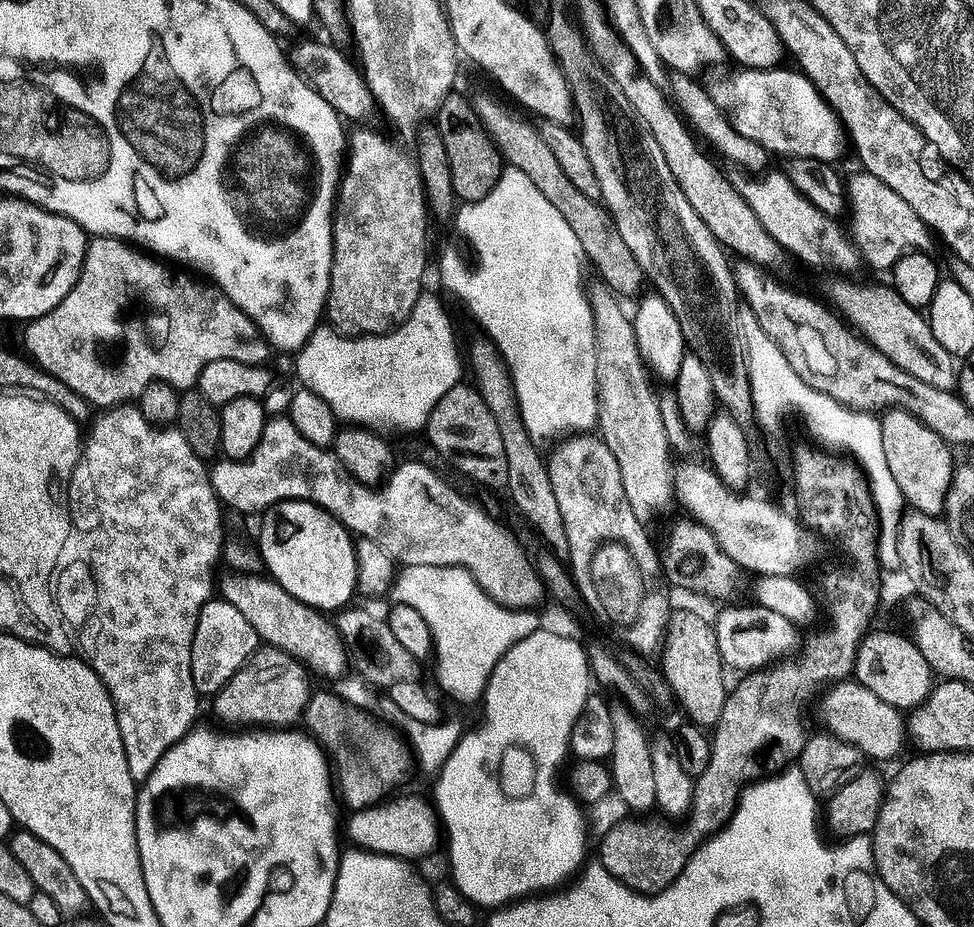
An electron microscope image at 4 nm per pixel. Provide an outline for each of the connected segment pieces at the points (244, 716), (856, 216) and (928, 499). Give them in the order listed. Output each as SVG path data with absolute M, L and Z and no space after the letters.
M261 647L228 685L216 693L216 716L240 730L288 730L299 725L312 701L314 687L309 669L277 648Z
M866 171L857 172L857 176L848 176L846 180L847 207L850 216L852 214L850 236L863 256L863 263L888 274L911 252L931 253L933 233L922 222L922 218L910 210L910 202L902 202L902 198L898 198L898 194L894 194L886 182L874 178Z
M893 408L883 413L884 420L884 460L896 479L902 495L908 499L913 511L939 517L944 512L944 502L948 487L952 485L952 475L956 472L957 461L952 461L953 449L934 430L926 427L918 417L905 408Z

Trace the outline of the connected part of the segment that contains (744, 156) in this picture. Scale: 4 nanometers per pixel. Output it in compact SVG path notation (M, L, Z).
M672 72L670 76L671 91L673 92L674 90L676 94L675 96L673 92L675 103L678 105L679 111L682 113L685 121L690 125L691 131L717 157L725 156L736 167L736 170L739 170L741 173L767 173L770 168L770 165L768 165L768 160L770 160L769 152L758 142L754 142L750 138L738 134L738 130L732 125L732 121L728 119L728 115L722 110L718 110L711 91L705 85L703 88L696 80L699 79L693 78L686 72Z

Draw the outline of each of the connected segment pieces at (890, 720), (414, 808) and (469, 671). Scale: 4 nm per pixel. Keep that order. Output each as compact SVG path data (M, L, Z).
M843 682L829 687L823 700L823 727L833 736L858 746L869 761L896 760L903 754L904 743L907 745L910 737L906 716L901 709L882 702L878 694L866 690L858 682Z
M406 796L390 804L379 804L375 808L353 813L346 824L346 836L363 851L375 852L377 855L394 856L417 862L432 855L442 842L442 828L435 807L418 796Z
M450 565L442 567L406 566L395 581L393 601L398 604L419 607L422 618L432 630L434 656L438 662L438 678L443 690L456 702L470 704L479 703L485 690L488 689L490 678L497 668L498 662L520 641L524 641L530 634L541 631L537 613L518 610L511 612L493 602L472 575L464 568Z

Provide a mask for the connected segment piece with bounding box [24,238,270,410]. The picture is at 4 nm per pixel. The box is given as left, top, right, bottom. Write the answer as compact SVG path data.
M111 238L93 239L88 245L84 268L80 271L80 277L74 286L74 290L70 290L67 298L50 315L44 316L40 320L31 321L25 327L28 329L24 332L24 348L29 353L24 352L27 353L33 364L42 371L53 375L54 378L66 383L66 385L70 386L70 389L74 390L74 393L84 398L96 410L109 410L120 405L131 405L133 402L139 401L142 390L146 390L146 386L150 386L154 382L169 384L171 388L177 390L195 389L199 385L202 370L206 370L206 366L210 366L210 362L246 362L247 364L258 364L261 366L269 363L268 352L270 353L270 345L264 339L264 333L222 289L216 287L215 283L205 282L195 275L192 275L193 277L179 276L178 273L171 272L167 267L171 268L167 263L137 250L133 245L125 241Z

